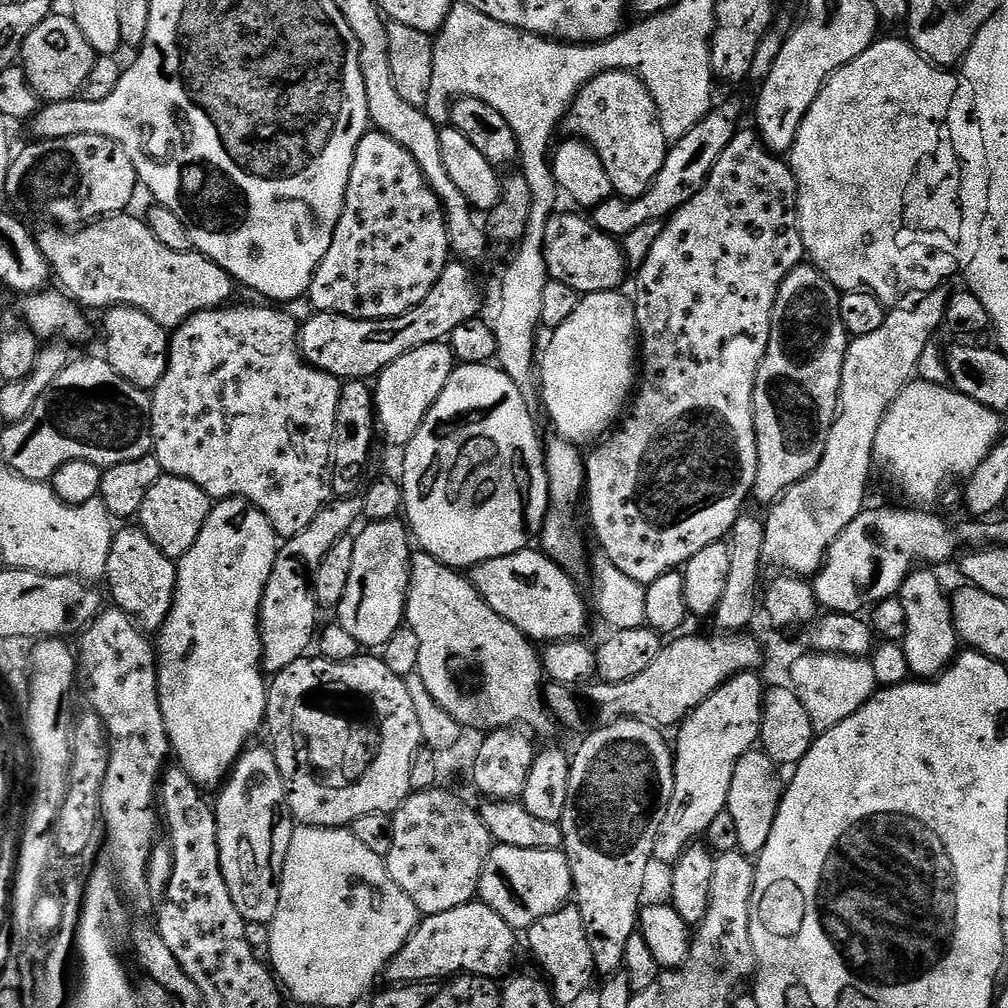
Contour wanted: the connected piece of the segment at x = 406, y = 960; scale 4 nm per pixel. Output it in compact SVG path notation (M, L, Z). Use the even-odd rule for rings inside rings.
M483 902L454 906L446 914L424 916L406 946L388 964L387 983L395 986L444 982L458 976L507 977L516 960L516 936L514 929Z

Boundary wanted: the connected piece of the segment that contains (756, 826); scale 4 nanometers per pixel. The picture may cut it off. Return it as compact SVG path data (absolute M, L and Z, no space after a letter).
M755 748L743 755L735 764L734 777L730 782L726 810L731 814L738 833L738 847L745 856L757 857L773 829L774 818L780 808L784 781L780 778L779 767L761 749Z

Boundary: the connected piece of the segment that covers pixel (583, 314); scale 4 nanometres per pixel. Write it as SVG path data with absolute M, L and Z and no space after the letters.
M617 290L581 295L574 314L549 335L552 337L548 340L548 349L545 352L543 349L538 360L538 391L543 411L548 411L548 420L552 423L551 431L577 446L595 445L621 419L638 380L636 310L633 301L622 293Z

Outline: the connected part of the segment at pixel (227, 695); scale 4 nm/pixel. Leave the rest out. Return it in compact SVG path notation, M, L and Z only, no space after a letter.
M233 498L213 507L198 542L178 561L174 602L158 633L158 698L171 751L180 759L179 767L204 790L223 785L232 765L249 747L248 739L266 724L268 684L260 647L260 603L277 551L278 537L267 518L247 500Z

